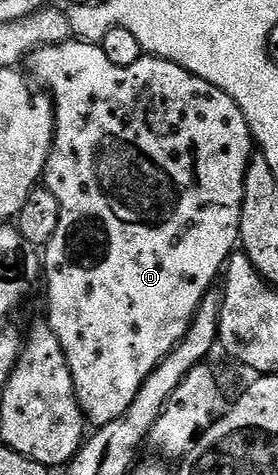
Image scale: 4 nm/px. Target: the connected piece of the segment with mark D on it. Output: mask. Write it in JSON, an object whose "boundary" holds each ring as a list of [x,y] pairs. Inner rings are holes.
{"boundary":[[[75,39],[38,49],[31,54],[31,61],[31,76],[36,76],[42,84],[49,85],[44,87],[50,90],[56,110],[56,133],[52,137],[52,150],[42,181],[47,189],[54,191],[58,207],[62,207],[58,231],[54,231],[54,239],[50,239],[42,253],[42,277],[46,285],[48,281],[46,323],[52,328],[54,335],[58,335],[58,343],[62,343],[80,409],[91,424],[93,421],[93,426],[99,427],[122,417],[130,403],[134,403],[134,395],[138,395],[150,371],[154,371],[154,367],[158,367],[158,363],[162,363],[162,359],[166,359],[166,355],[170,355],[186,335],[202,299],[217,284],[229,257],[237,248],[246,167],[252,161],[254,142],[238,103],[234,103],[234,99],[226,95],[226,91],[218,91],[218,87],[178,67],[178,63],[145,55],[138,59],[138,63],[130,63],[130,67],[118,67],[110,63],[110,59],[106,59],[106,51],[99,44]]]}

